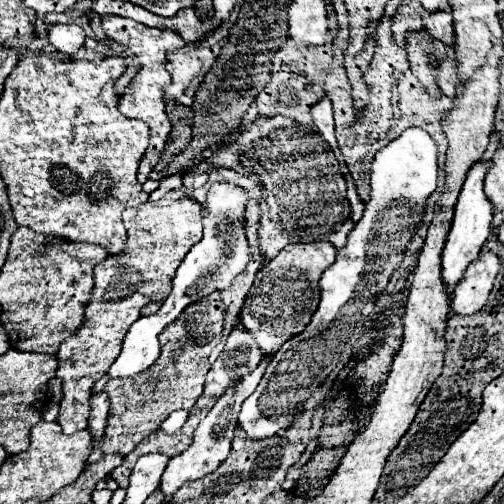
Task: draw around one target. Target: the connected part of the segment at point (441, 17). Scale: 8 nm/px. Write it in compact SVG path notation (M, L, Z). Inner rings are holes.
M437 11L430 14L429 23L425 29L433 38L441 40L447 46L453 46L453 26L451 26L449 12Z

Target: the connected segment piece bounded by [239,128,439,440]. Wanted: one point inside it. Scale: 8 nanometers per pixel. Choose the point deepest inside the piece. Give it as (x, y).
(404, 173)

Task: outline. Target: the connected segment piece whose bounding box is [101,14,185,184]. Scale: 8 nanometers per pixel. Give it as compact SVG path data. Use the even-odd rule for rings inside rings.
M105 14L101 18L101 22L103 22L103 30L105 30L107 38L111 38L111 40L115 40L119 44L125 44L129 50L133 50L137 62L141 62L141 68L135 74L133 84L127 88L127 92L119 100L119 110L129 118L145 120L145 124L149 126L149 146L147 146L147 150L145 150L145 154L141 158L141 164L139 164L139 182L143 184L143 182L149 180L151 170L159 162L161 150L163 150L165 140L167 140L167 136L171 132L171 122L169 122L169 118L165 114L165 100L163 100L163 88L171 82L171 76L169 76L167 68L165 68L167 52L169 50L179 50L185 44L183 44L183 40L179 40L177 32L149 28L149 26L143 26L143 24L135 22L135 20L127 20L123 16Z

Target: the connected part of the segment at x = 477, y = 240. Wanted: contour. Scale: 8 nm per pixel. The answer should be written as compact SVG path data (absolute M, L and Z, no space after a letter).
M477 162L471 172L467 174L467 180L463 184L463 190L459 194L459 200L455 204L455 216L453 216L453 224L445 242L445 248L441 252L441 278L447 286L447 294L451 296L451 292L455 290L455 286L459 284L459 280L465 274L465 268L469 262L473 262L479 252L481 246L485 244L489 232L491 232L491 220L493 220L493 208L491 202L487 200L485 192L483 192L483 178L489 170L491 162Z

